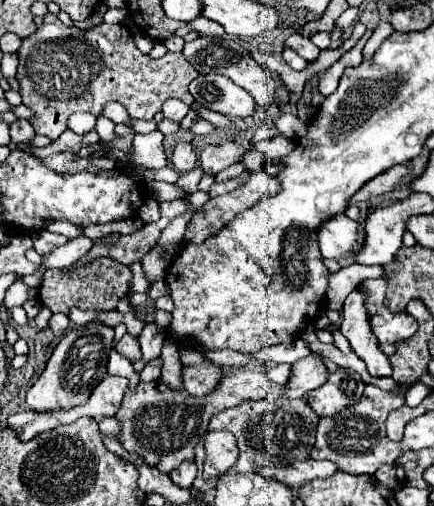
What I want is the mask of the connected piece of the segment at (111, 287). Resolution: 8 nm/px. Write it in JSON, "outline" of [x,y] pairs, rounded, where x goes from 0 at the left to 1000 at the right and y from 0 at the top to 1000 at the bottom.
{"outline":[[[221,510],[194,526],[166,530],[161,538],[147,534],[111,534],[101,542],[97,565],[88,569],[88,593],[97,605],[115,609],[124,621],[147,617],[157,621],[161,609],[184,613],[267,613],[276,589],[290,585],[304,553],[300,526],[286,526],[258,510]]]}

